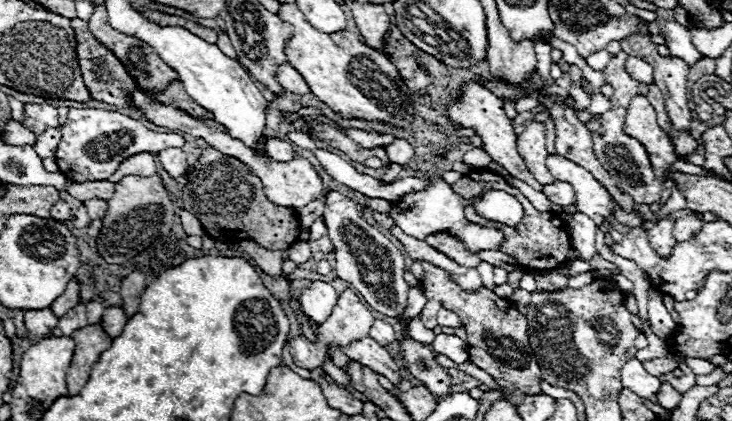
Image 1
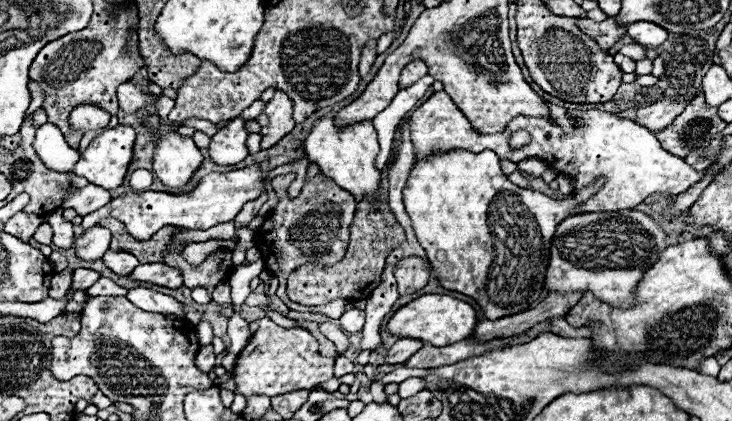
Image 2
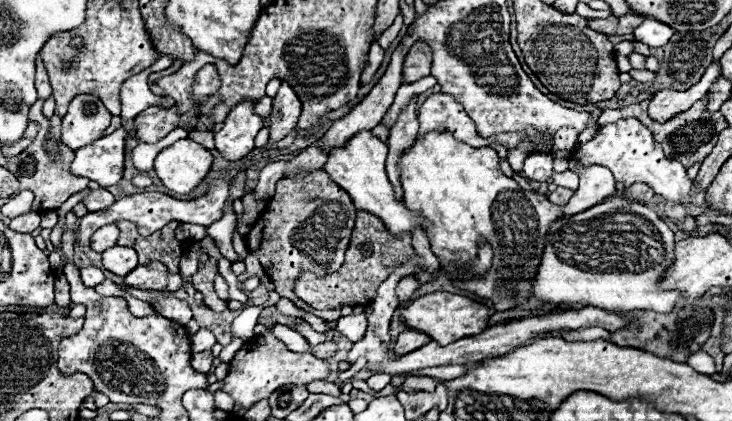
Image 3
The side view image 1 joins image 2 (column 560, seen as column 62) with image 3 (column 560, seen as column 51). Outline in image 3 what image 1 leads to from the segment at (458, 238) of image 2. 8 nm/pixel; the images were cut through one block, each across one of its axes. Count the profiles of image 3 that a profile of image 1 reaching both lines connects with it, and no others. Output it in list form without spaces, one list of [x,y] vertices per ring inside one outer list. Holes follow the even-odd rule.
[[[426,132],[416,136],[414,144],[402,152],[400,182],[404,188],[404,200],[410,210],[422,212],[432,224],[428,228],[428,240],[432,252],[444,260],[474,258],[480,236],[494,246],[494,266],[488,274],[476,278],[458,278],[458,286],[478,296],[490,298],[496,312],[516,308],[530,298],[530,280],[538,268],[544,236],[550,222],[560,214],[578,214],[616,192],[614,176],[604,166],[582,166],[578,160],[570,160],[570,170],[580,176],[580,188],[570,198],[566,208],[558,208],[546,196],[536,192],[524,192],[512,178],[502,174],[498,166],[498,154],[492,148],[472,148],[458,142],[450,132]],[[496,202],[496,226],[492,220],[492,206]]]

